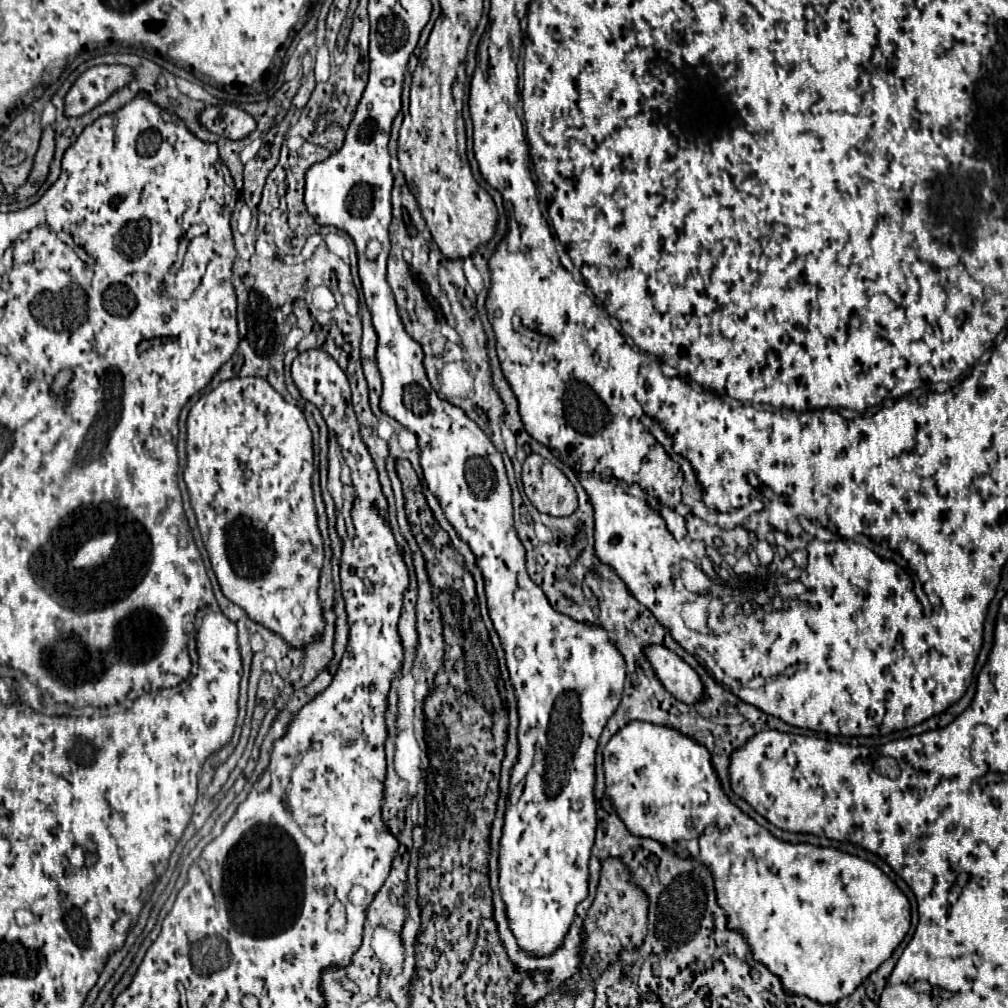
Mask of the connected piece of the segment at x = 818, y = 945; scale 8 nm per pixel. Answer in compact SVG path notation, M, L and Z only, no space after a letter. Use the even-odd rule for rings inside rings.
M642 721L628 723L628 727L620 729L608 741L608 745L604 747L602 769L604 769L604 781L606 781L606 795L608 795L614 811L616 811L616 815L622 819L622 823L626 825L626 829L632 835L664 843L664 847L668 847L670 851L674 851L678 857L690 857L690 851L684 849L678 843L684 843L688 839L696 839L698 841L698 849L700 851L696 855L696 861L702 863L702 865L706 865L708 871L714 877L716 901L718 901L718 905L726 913L728 929L738 931L738 933L744 935L754 961L762 963L772 975L776 975L780 979L784 993L788 991L788 995L802 995L802 997L808 997L808 999L812 999L812 1001L816 1001L820 1005L834 1005L840 999L852 995L854 989L894 953L894 949L900 945L900 941L908 933L908 929L910 929L910 903L904 897L904 893L876 865L872 865L870 861L864 861L864 859L860 859L856 855L848 855L848 853L842 853L838 849L832 849L832 847L816 847L816 845L808 845L808 843L792 845L792 843L784 843L784 841L776 839L774 835L770 835L764 827L760 827L754 819L750 819L748 815L744 815L726 797L724 789L720 787L720 781L716 779L716 773L712 771L712 763L708 759L708 751L704 751L704 747L700 747L698 743L692 743L692 739L684 739L684 735L680 735L678 731L672 731L670 727L642 723ZM710 825L714 827L712 833L704 833L704 829L710 827Z

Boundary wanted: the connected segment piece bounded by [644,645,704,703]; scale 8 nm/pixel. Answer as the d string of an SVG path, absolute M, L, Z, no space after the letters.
M646 645L644 655L650 661L658 681L676 699L680 699L682 703L694 703L704 697L700 677L676 653L668 651L664 645Z

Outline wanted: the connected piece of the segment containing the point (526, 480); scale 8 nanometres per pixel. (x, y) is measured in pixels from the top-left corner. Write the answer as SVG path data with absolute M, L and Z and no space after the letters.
M530 455L524 461L522 485L526 497L540 513L566 517L576 511L578 499L572 483L560 469L540 455Z

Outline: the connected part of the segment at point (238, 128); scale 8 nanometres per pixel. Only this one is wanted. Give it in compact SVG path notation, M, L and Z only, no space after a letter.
M212 105L206 107L200 115L198 121L202 127L208 131L224 137L224 139L244 139L248 133L256 129L254 117L250 117L246 111L234 107L234 105Z

